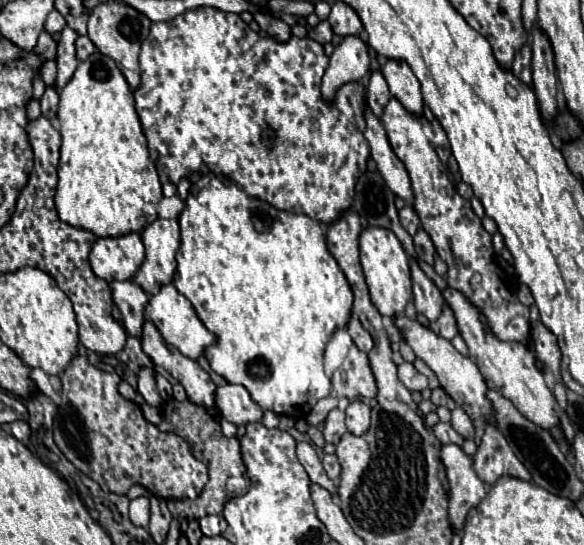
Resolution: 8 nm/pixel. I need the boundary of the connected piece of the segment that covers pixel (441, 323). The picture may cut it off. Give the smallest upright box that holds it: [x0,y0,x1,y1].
[432,308,458,340]

